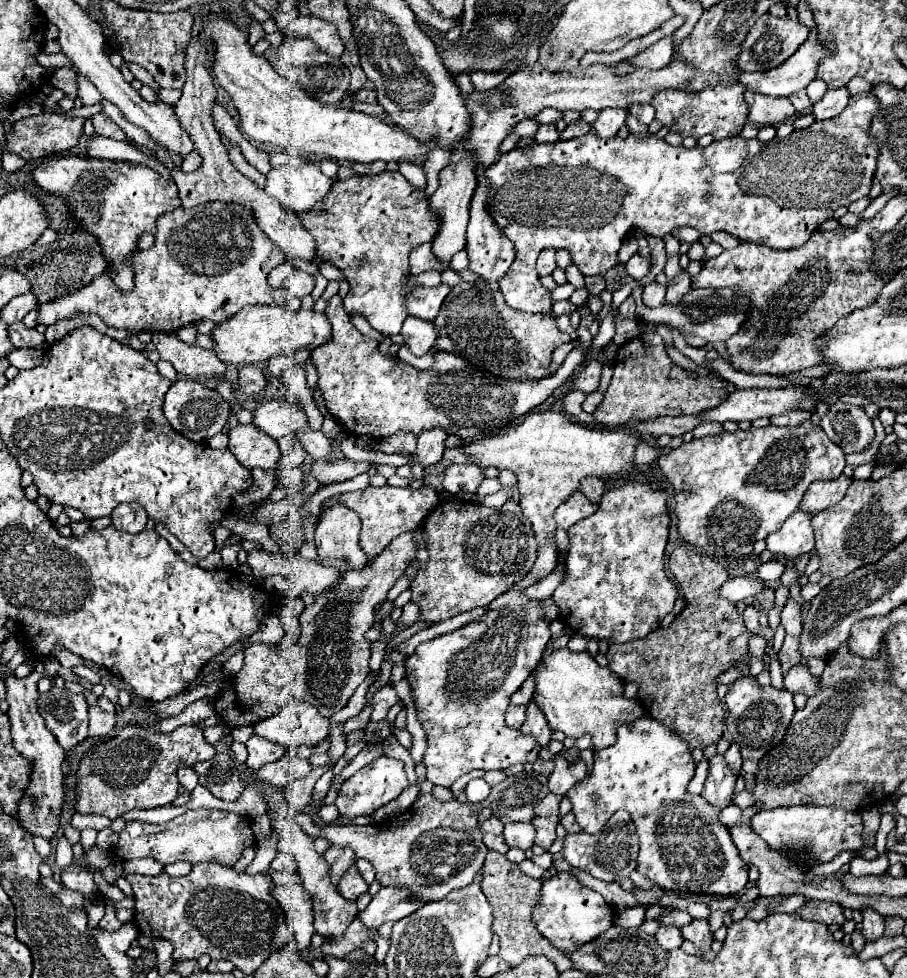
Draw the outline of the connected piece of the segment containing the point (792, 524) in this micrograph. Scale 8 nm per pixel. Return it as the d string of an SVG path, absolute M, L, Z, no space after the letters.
M802 509L792 513L792 517L788 517L788 521L780 527L778 533L772 533L766 539L766 549L774 557L784 557L788 561L810 553L814 549L814 533L808 513L804 513Z

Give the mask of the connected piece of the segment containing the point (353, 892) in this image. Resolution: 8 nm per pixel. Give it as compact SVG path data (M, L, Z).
M348 869L346 873L344 873L344 877L340 879L340 883L336 885L336 889L338 889L338 893L346 899L346 901L356 901L362 893L366 893L368 891L368 883L362 879L362 875L358 873L358 875L352 875L352 869Z

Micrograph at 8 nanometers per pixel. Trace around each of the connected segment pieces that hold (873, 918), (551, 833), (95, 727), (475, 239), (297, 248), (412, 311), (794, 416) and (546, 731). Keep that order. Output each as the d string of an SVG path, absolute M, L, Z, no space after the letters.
M864 909L862 911L862 935L866 941L876 941L884 933L884 917L876 915L874 909Z
M548 793L536 807L532 823L536 827L536 839L534 843L544 847L546 851L556 839L556 825L560 823L560 801L562 797L556 793Z
M90 707L88 715L90 715L88 735L94 737L94 739L106 739L116 725L116 717L112 713L102 711L100 707Z
M484 167L478 169L478 189L474 193L472 205L470 205L470 223L468 223L468 243L466 243L466 253L468 253L468 269L482 277L484 281L500 281L504 277L514 261L514 245L508 237L496 229L496 223L492 223L492 217L486 211L486 195L490 191L488 181L484 177Z
M190 41L188 45L188 57L186 57L186 65L188 65L188 81L182 89L182 97L180 101L174 105L174 113L182 125L182 129L190 135L194 149L202 155L202 167L194 173L184 173L182 170L175 170L170 173L176 187L178 187L178 195L182 199L182 207L196 207L196 205L204 205L210 201L236 201L246 205L248 209L252 209L258 225L262 227L262 231L276 243L282 247L282 251L288 257L298 257L304 261L314 261L316 257L316 241L312 239L312 235L302 227L300 219L296 213L282 209L282 205L268 197L264 193L264 189L256 187L250 179L246 179L228 159L226 149L220 141L218 131L214 129L214 121L212 121L212 107L214 107L214 99L216 99L216 89L212 85L212 77L206 71L206 45L202 41Z
M450 285L438 287L418 287L406 299L408 315L420 317L424 321L434 321L436 313L440 311L444 297L452 291Z
M784 413L784 417L772 417L772 425L800 425L810 419L812 413Z
M530 701L526 705L526 721L522 725L522 733L528 733L528 735L536 737L542 747L546 747L550 743L552 731L548 727L548 721L546 721L544 713L540 711L540 707L534 701Z

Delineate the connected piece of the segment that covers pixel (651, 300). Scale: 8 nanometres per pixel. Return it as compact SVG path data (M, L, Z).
M656 281L648 283L642 287L642 301L644 305L648 307L658 307L658 305L664 305L664 295L666 295L666 287L664 285L658 285Z

